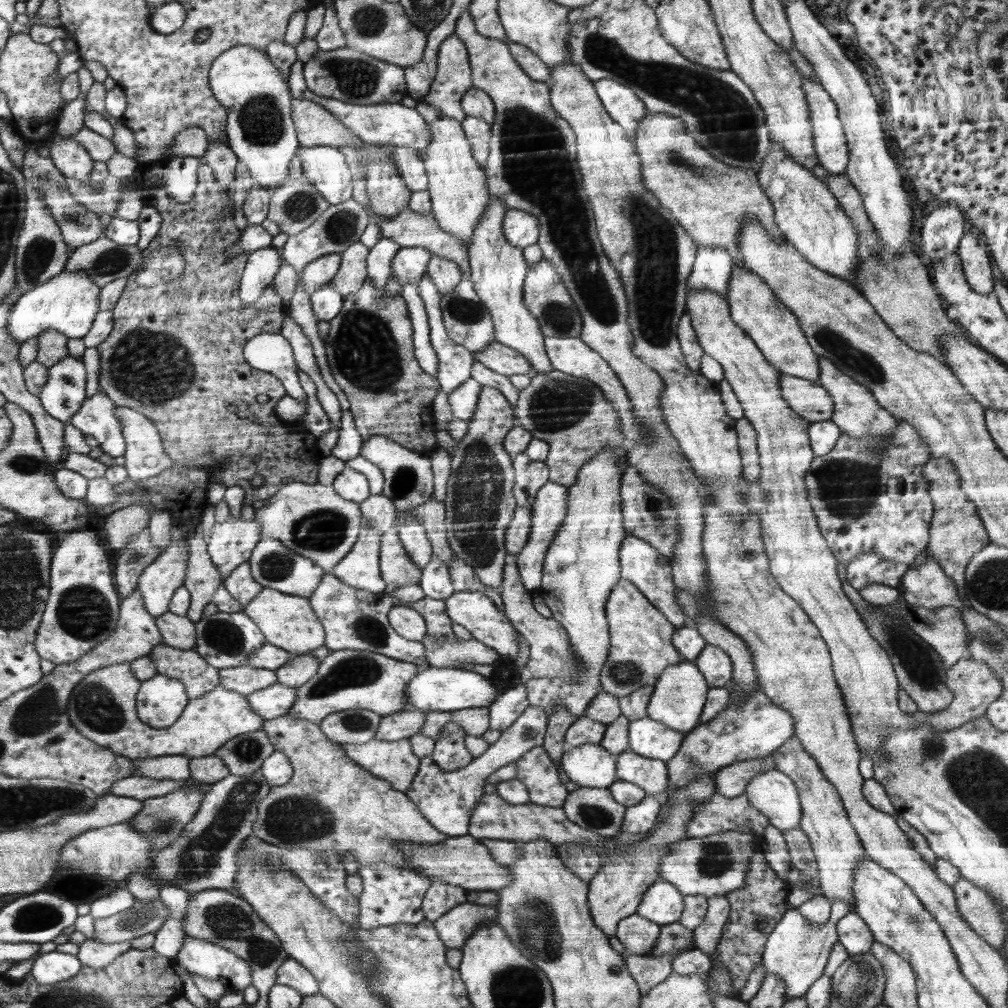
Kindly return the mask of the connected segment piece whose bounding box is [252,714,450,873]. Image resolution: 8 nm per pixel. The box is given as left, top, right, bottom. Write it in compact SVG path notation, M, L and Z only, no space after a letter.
M284 714L272 720L265 720L262 729L275 746L275 752L286 755L294 767L294 776L287 785L270 787L269 793L258 804L257 820L254 821L253 835L286 850L333 850L343 861L345 852L359 862L360 866L387 862L399 869L414 871L414 867L407 862L405 854L397 848L399 842L415 842L423 845L433 845L446 841L447 834L436 830L424 819L422 813L404 792L392 787L392 783L380 779L352 762L340 744L328 739L319 723L310 722L303 718L292 718Z

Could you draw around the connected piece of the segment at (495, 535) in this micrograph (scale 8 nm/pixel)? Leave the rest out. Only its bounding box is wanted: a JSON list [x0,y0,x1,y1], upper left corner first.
[440,385,531,590]

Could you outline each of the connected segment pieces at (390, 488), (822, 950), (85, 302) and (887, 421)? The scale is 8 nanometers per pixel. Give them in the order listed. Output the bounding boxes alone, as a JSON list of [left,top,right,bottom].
[[360,435,433,512],[763,900,851,1000],[8,271,102,343],[818,357,900,437]]

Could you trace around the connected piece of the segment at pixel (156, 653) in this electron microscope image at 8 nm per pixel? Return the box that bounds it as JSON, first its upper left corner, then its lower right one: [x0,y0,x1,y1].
[147,642,219,700]

